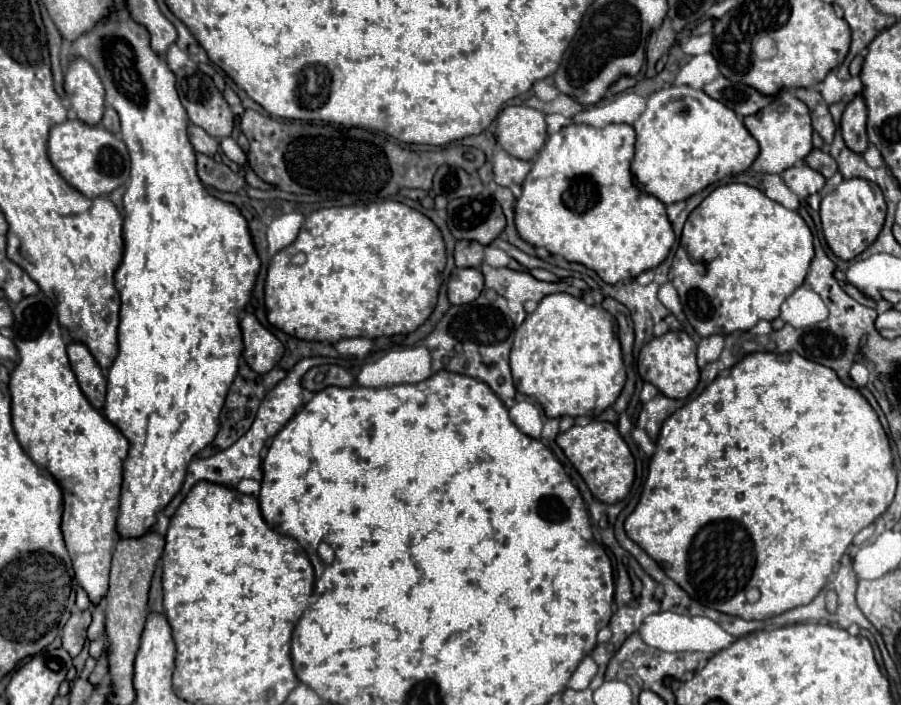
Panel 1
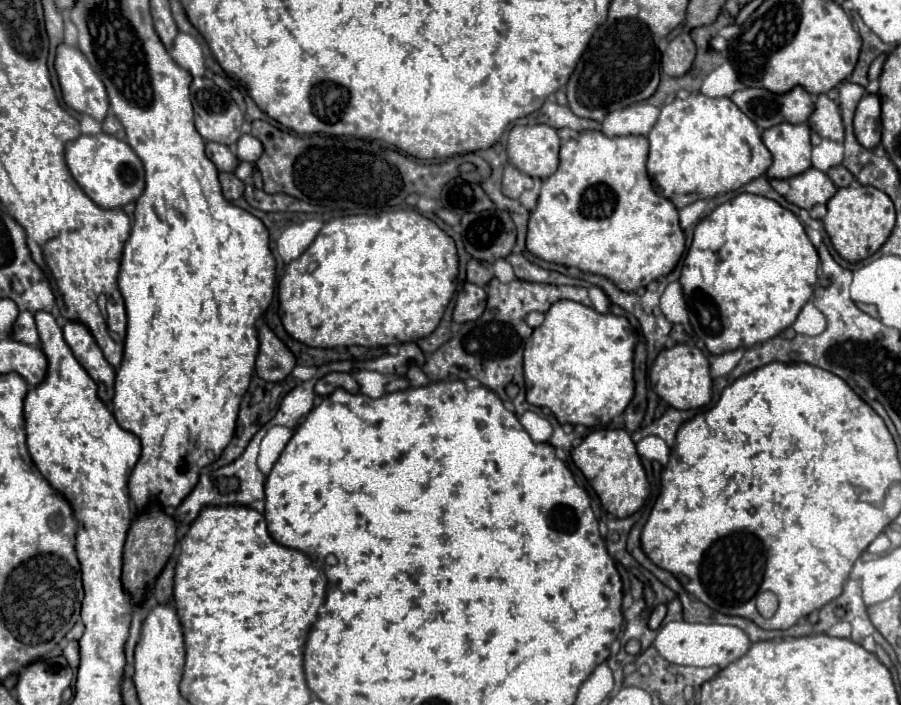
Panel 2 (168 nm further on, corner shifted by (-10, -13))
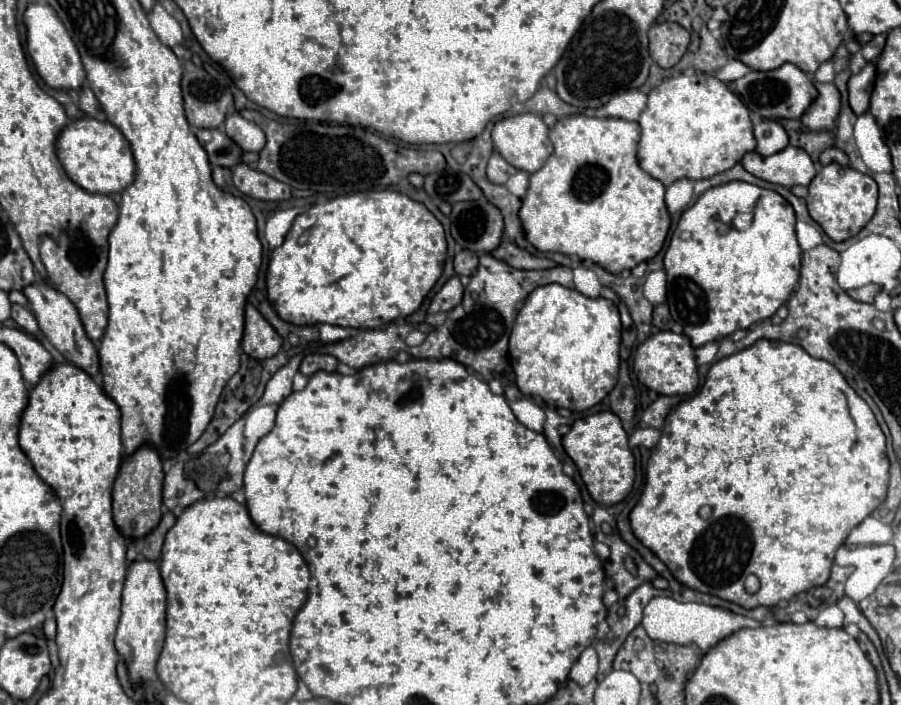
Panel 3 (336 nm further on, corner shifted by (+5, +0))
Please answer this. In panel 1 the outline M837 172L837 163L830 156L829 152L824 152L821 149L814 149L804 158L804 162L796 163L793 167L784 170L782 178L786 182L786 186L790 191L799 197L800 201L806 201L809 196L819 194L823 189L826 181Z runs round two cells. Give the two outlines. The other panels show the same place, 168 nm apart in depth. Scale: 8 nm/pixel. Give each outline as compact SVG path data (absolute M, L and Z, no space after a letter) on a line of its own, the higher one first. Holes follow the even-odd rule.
M814 149L804 158L804 163L821 173L826 180L830 179L837 172L837 163L830 156L829 152L824 152L821 149Z
M804 162L796 163L781 174L786 186L800 201L806 201L809 196L819 194L827 181L821 173L814 171Z

